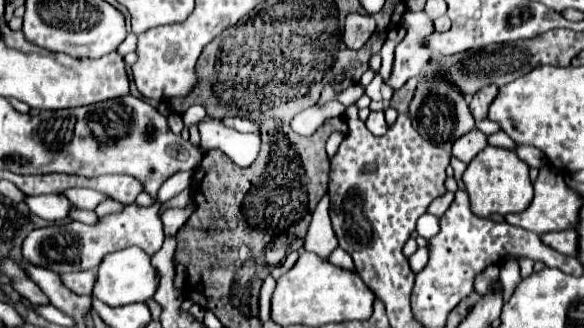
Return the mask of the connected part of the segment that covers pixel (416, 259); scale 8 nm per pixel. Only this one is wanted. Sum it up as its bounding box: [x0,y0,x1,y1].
[408,247,428,274]

